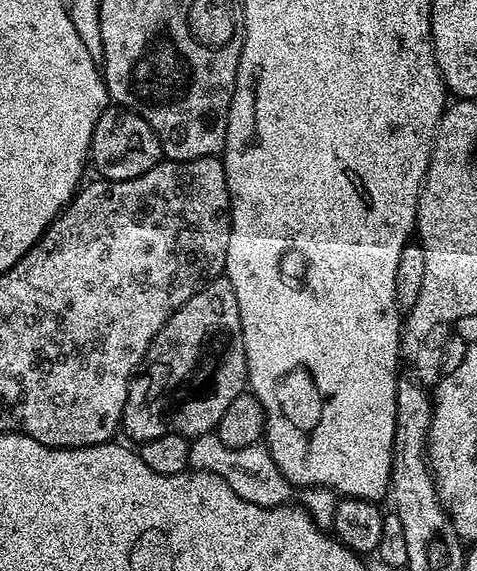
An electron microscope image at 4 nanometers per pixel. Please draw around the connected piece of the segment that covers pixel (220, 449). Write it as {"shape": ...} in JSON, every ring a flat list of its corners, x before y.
{"shape":[[216,433,201,434,190,441,189,464,192,469,211,472,215,476,219,476,244,502,251,504,270,508,283,506,292,499,289,497,295,494,294,486,286,480,283,472,270,456,268,449,261,444,236,450,227,448,227,444,220,442]]}

